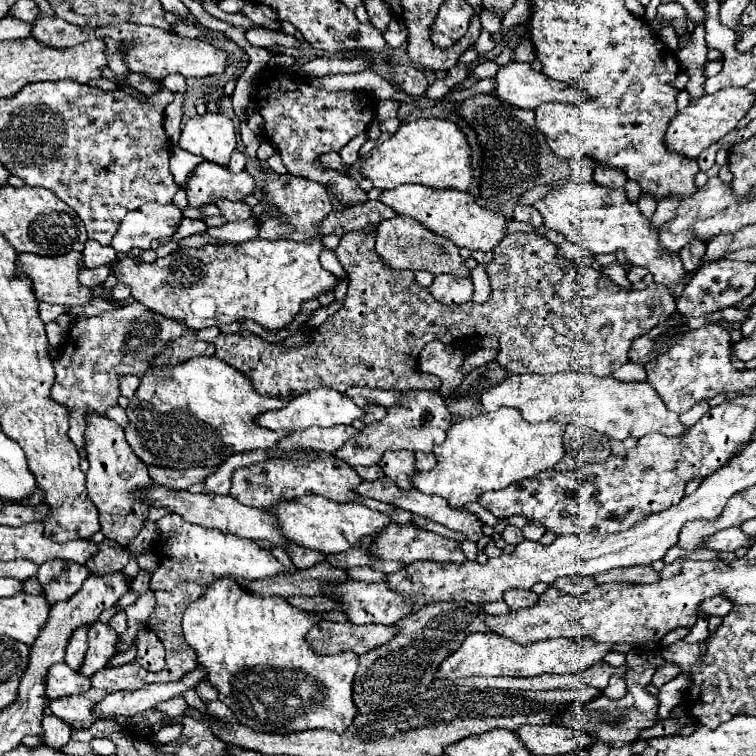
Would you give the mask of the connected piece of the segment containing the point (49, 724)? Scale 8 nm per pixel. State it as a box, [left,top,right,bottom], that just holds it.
[41,714,73,750]

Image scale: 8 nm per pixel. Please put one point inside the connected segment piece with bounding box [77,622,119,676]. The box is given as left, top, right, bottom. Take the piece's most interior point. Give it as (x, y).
(102, 638)

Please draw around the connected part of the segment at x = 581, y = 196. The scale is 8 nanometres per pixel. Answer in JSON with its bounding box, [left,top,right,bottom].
[533,182,685,298]

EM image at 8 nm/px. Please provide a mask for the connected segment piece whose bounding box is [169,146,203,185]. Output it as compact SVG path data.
M172 146L171 151L170 170L177 184L182 185L193 168L203 161L203 158L181 150L179 146Z

